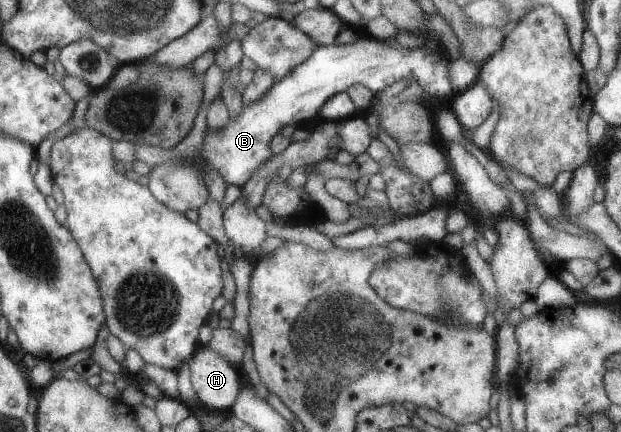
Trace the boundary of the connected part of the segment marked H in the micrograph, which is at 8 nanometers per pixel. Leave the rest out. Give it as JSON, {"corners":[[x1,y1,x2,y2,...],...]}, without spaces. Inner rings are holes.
{"corners":[[199,345,187,362,201,402,209,409,230,411,243,386,239,368,204,345]]}

